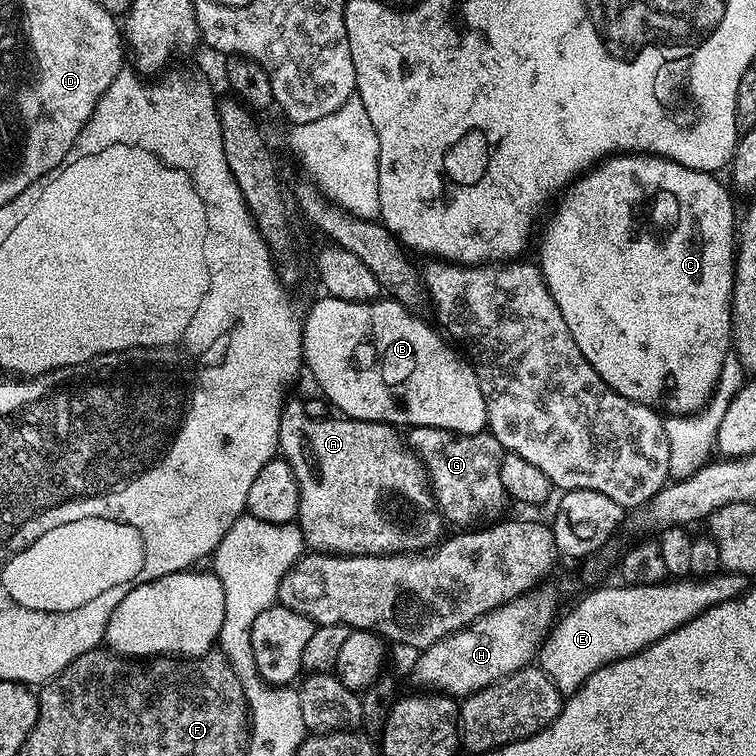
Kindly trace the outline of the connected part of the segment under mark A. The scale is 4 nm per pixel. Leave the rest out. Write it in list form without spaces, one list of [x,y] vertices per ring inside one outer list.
[[[285,399],[280,409],[278,422],[278,452],[279,455],[294,470],[296,487],[300,489],[300,506],[298,509],[298,523],[304,535],[305,545],[317,552],[331,552],[341,556],[390,556],[394,552],[419,552],[427,550],[441,539],[440,524],[442,525],[441,512],[433,500],[430,491],[430,481],[421,457],[409,448],[402,439],[401,434],[393,425],[378,421],[358,421],[347,418],[340,420],[315,420],[304,413],[304,404],[300,400]]]

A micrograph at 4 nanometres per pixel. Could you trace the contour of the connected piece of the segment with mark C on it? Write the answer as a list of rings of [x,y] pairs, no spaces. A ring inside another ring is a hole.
[[[613,154],[600,161],[599,164],[588,169],[587,172],[576,177],[567,188],[563,189],[560,201],[556,204],[556,209],[552,212],[552,217],[548,220],[548,225],[544,228],[544,233],[540,236],[540,260],[538,259],[538,267],[540,273],[544,275],[546,286],[550,290],[550,294],[554,298],[554,302],[558,302],[558,310],[562,310],[562,318],[566,318],[566,326],[570,326],[570,334],[574,334],[574,342],[578,342],[578,350],[582,350],[582,354],[586,354],[586,362],[590,366],[594,366],[594,370],[598,370],[600,377],[610,385],[618,394],[622,394],[622,398],[632,400],[636,404],[645,404],[647,408],[655,408],[661,414],[671,414],[673,416],[686,416],[690,412],[697,412],[698,409],[705,404],[712,396],[712,391],[716,388],[718,378],[722,374],[722,362],[726,362],[726,354],[733,351],[733,320],[732,320],[732,294],[733,285],[736,282],[736,253],[738,251],[738,216],[736,220],[736,212],[732,209],[733,193],[717,178],[713,173],[703,172],[702,170],[690,170],[686,166],[682,166],[678,162],[668,160],[664,156],[650,156],[647,154]]]

